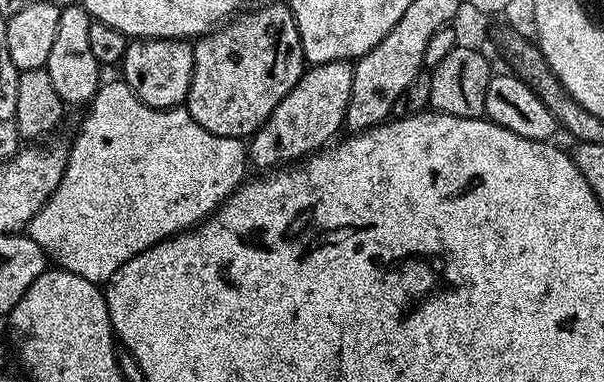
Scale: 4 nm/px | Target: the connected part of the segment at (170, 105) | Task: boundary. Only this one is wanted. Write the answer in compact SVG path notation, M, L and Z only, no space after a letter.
M135 39L128 44L121 62L122 80L135 92L137 99L154 109L174 109L182 106L193 79L194 44L190 40Z

